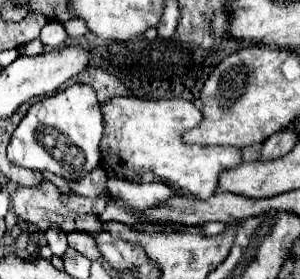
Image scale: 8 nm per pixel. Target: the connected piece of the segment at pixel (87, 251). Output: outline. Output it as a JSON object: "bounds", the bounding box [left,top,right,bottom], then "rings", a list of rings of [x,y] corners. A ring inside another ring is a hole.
{"bounds":[68,232,102,260],"rings":[[[70,232],[68,234],[68,246],[74,248],[76,252],[80,252],[82,256],[86,256],[88,260],[102,260],[94,238],[86,232]]]}

